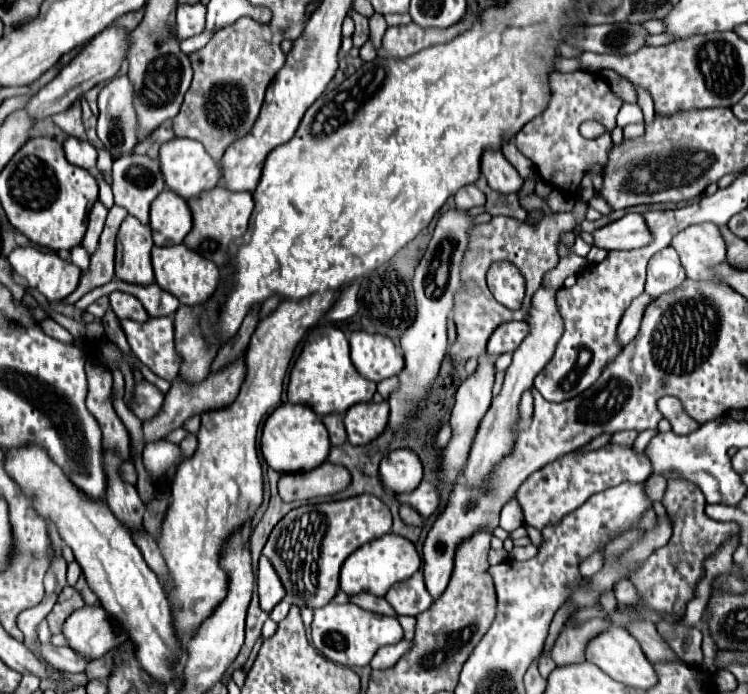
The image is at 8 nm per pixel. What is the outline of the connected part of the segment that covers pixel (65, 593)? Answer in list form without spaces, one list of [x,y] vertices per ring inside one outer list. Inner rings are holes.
[[[65,587],[65,589],[59,593],[59,599],[57,599],[53,611],[47,615],[51,633],[61,633],[61,627],[63,627],[65,619],[67,619],[73,611],[81,609],[83,605],[85,605],[85,603],[83,603],[81,595],[79,595],[73,587]]]

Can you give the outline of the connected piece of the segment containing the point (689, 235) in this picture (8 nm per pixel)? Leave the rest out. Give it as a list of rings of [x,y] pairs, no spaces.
[[[713,223],[691,225],[673,237],[673,249],[681,257],[681,265],[689,279],[697,281],[721,281],[711,271],[713,265],[727,261],[727,245]]]

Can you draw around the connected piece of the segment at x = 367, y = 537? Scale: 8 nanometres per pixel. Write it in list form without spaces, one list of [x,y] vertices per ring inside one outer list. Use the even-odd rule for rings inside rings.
[[[357,495],[343,501],[303,505],[277,523],[261,551],[279,575],[291,605],[319,609],[339,591],[339,567],[361,545],[391,531],[391,511],[375,495]]]

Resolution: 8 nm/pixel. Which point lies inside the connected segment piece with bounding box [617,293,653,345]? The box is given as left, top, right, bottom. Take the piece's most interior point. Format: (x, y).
(629, 325)

